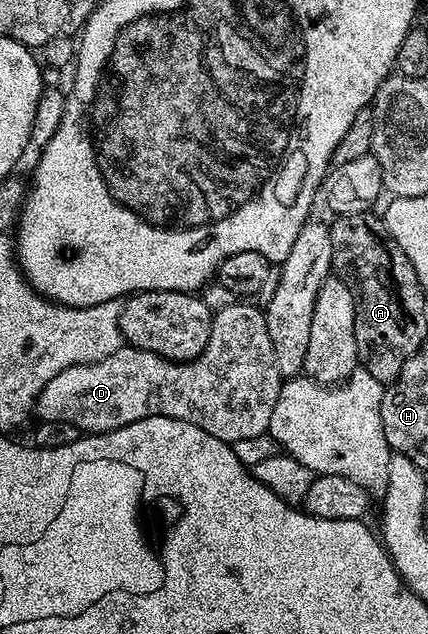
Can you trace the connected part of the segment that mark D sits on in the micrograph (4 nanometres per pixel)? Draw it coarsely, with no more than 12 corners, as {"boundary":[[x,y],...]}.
{"boundary":[[214,312],[172,363],[124,345],[57,373],[34,414],[83,433],[160,415],[233,444],[284,382],[266,314]]}

